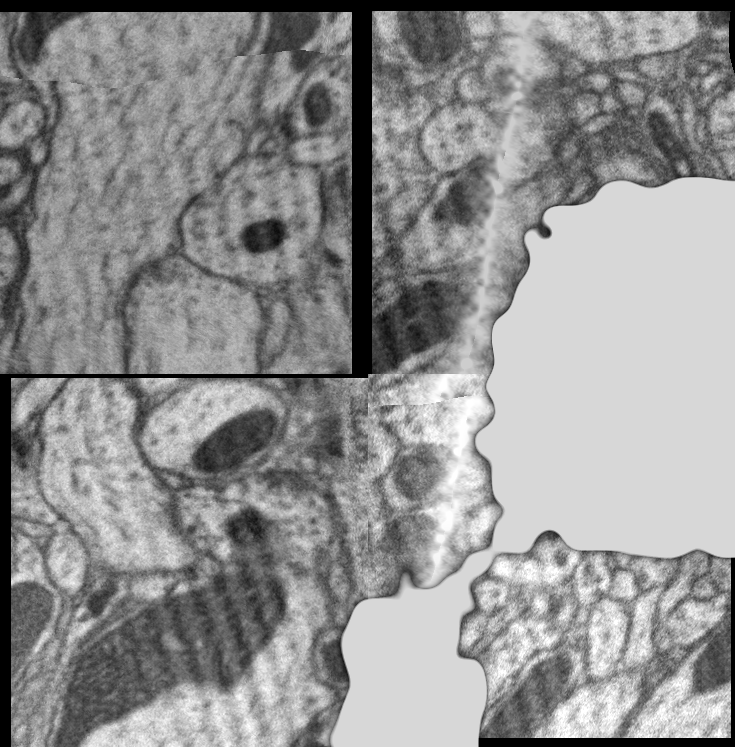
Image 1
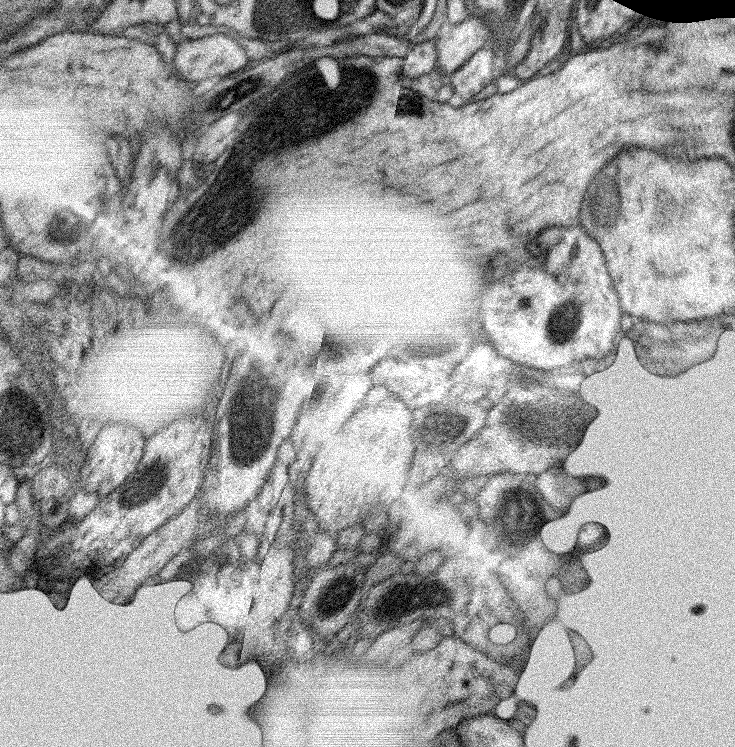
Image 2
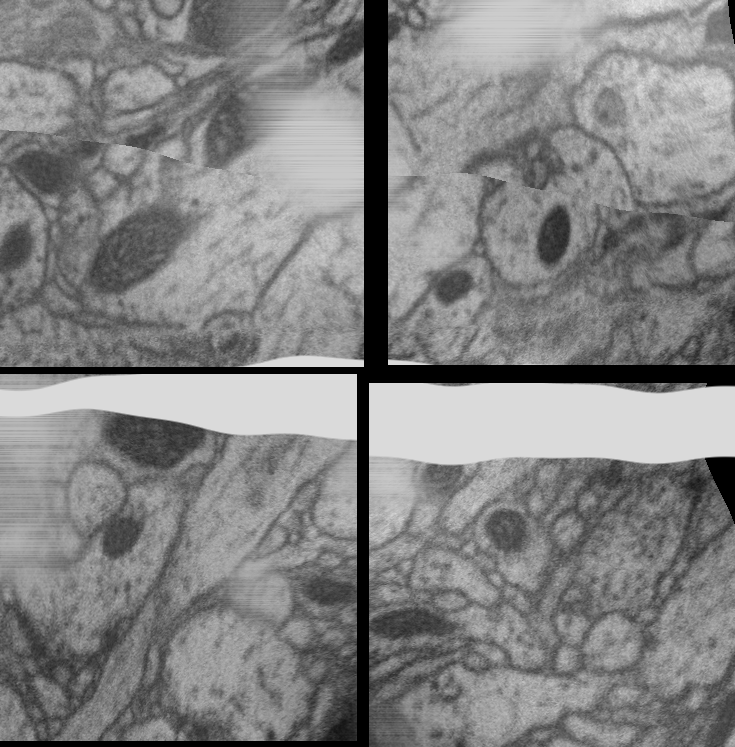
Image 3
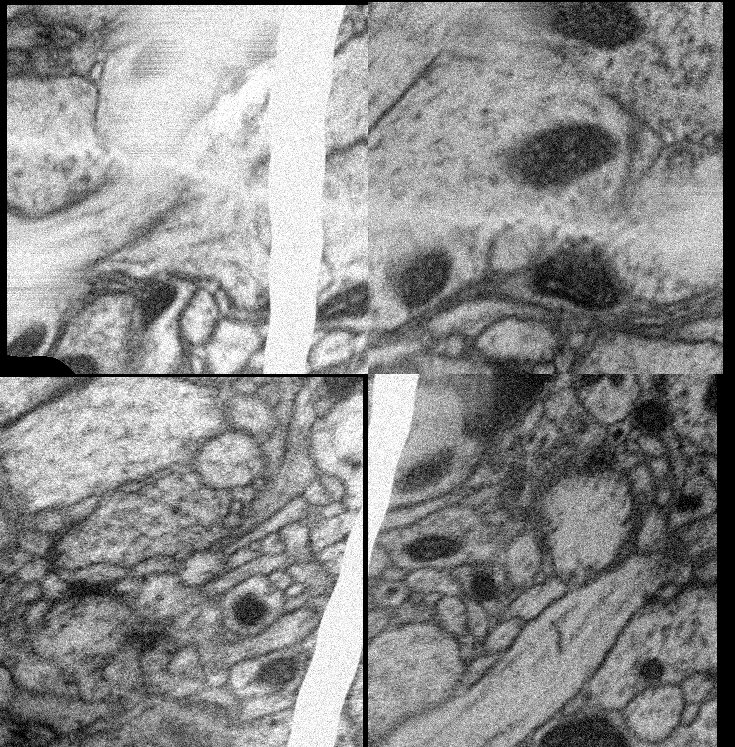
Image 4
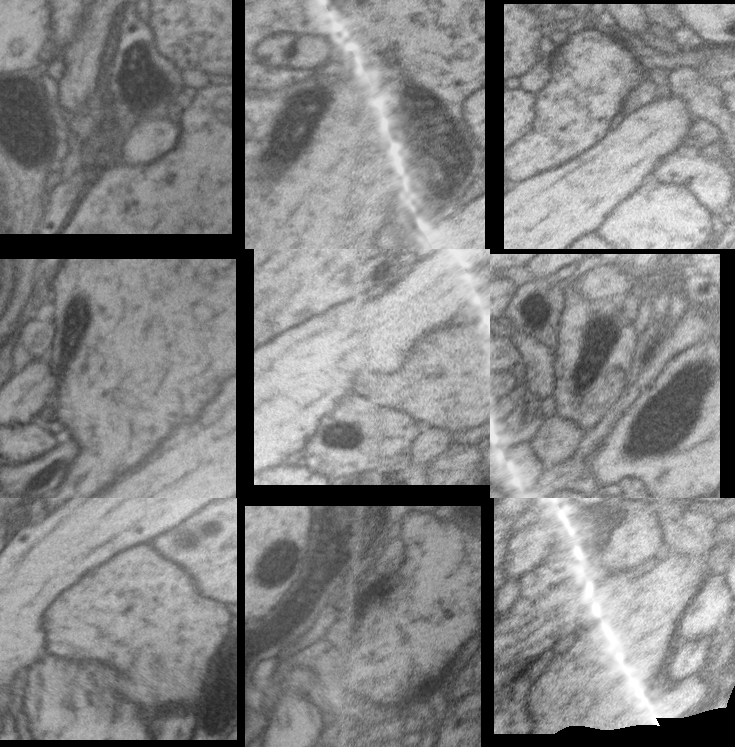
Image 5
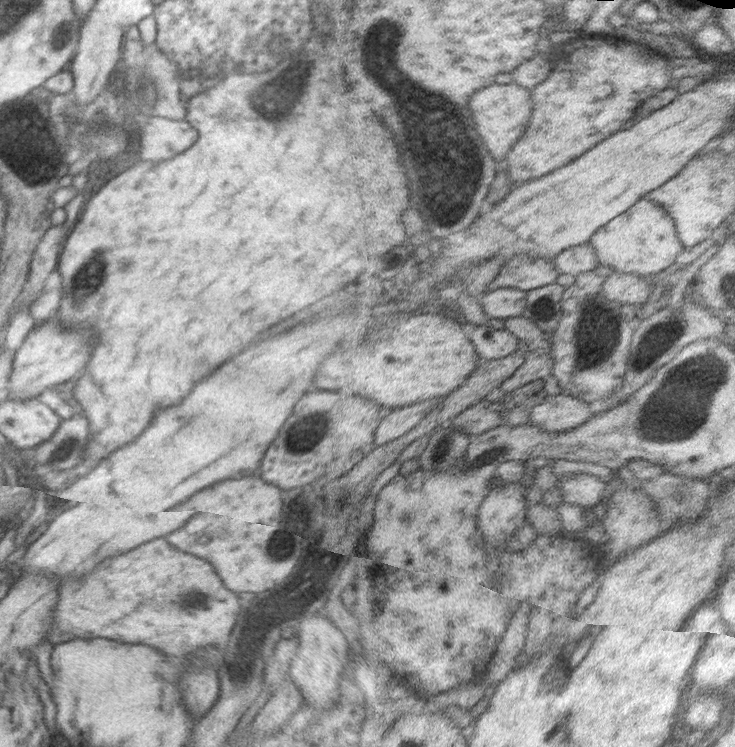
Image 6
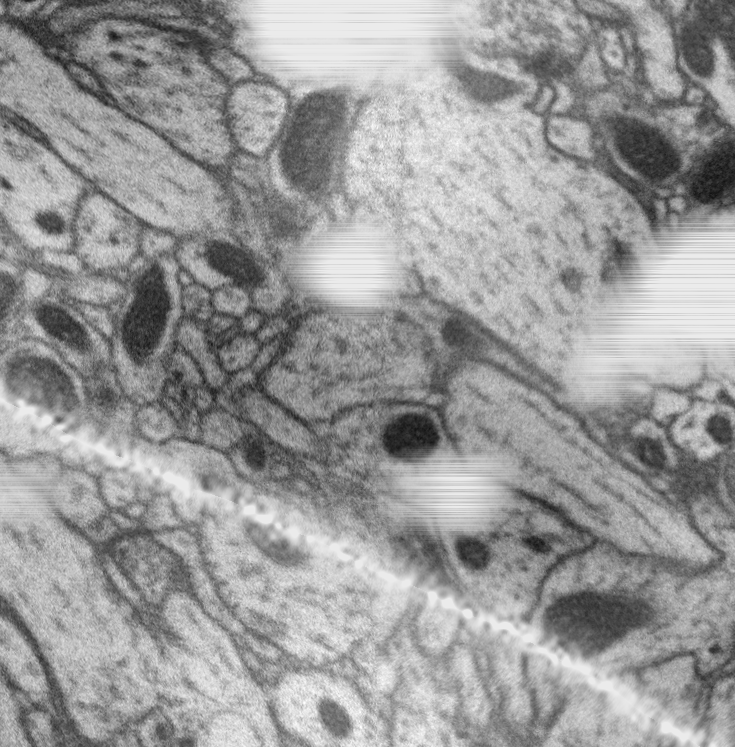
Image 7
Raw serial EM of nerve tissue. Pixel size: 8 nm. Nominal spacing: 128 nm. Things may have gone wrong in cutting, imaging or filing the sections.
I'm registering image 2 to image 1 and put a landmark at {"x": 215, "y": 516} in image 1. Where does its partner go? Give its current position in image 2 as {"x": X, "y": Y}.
{"x": 154, "y": 200}

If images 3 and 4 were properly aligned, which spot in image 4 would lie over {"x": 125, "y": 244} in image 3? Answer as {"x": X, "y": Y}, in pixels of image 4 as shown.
{"x": 545, "y": 168}

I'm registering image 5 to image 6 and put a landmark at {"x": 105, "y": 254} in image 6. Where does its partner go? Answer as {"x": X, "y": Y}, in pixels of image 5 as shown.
{"x": 98, "y": 271}

